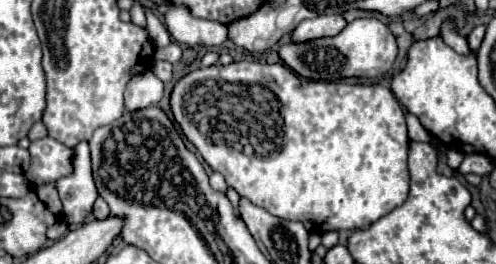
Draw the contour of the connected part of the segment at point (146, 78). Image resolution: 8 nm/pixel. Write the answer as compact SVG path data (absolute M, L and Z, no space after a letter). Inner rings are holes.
M145 70L129 80L125 88L125 110L129 112L143 110L155 106L161 98L163 98L161 80L151 70Z

